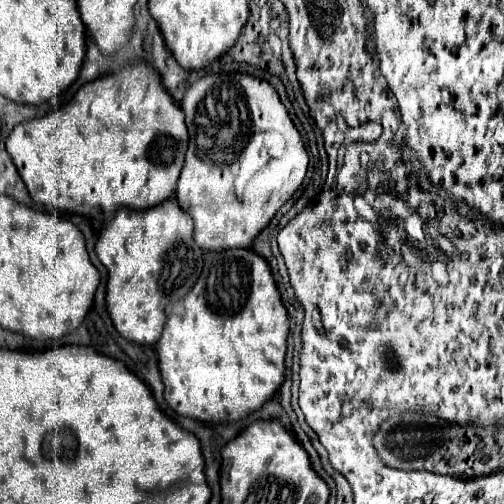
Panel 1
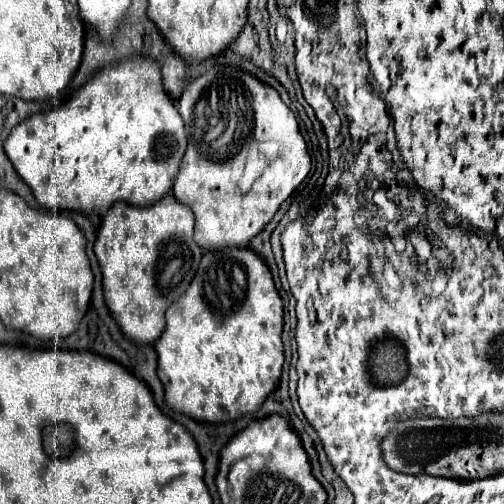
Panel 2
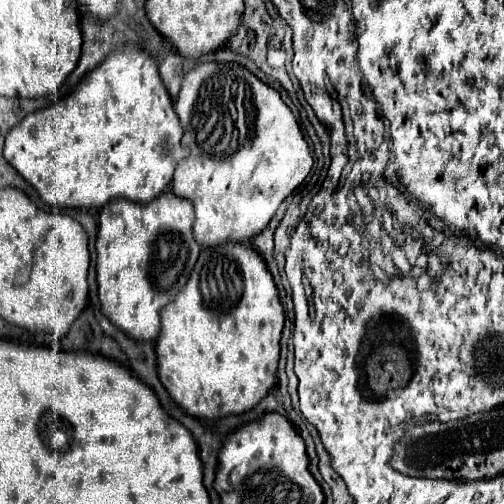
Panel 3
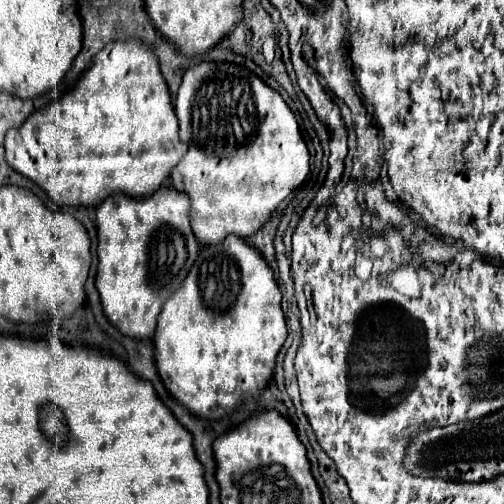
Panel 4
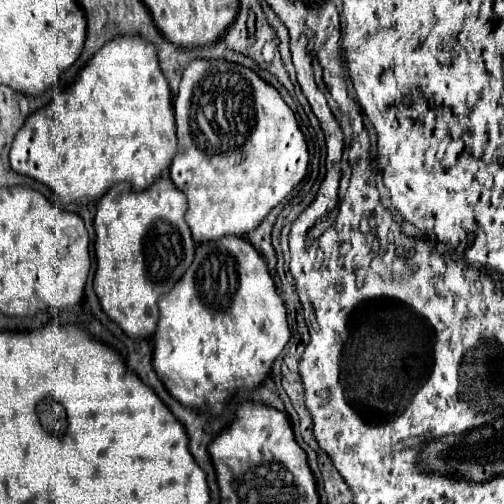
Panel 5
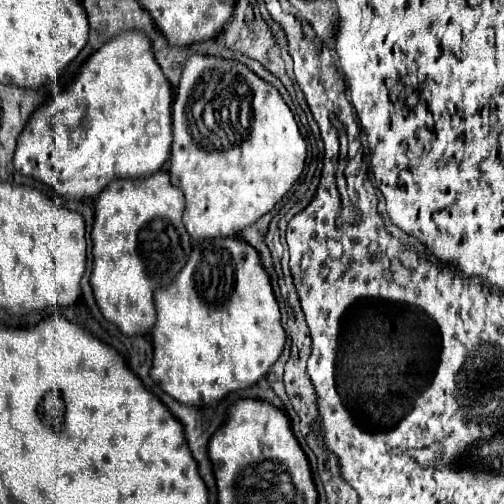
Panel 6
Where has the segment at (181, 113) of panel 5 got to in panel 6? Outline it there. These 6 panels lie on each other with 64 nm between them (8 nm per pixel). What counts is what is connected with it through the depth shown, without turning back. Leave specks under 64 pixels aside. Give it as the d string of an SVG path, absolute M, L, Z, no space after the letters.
M192 54L182 70L172 106L174 142L170 152L170 176L186 196L184 226L194 240L234 236L270 212L292 188L304 170L306 142L300 136L294 114L278 90L258 78L248 66L224 58Z

